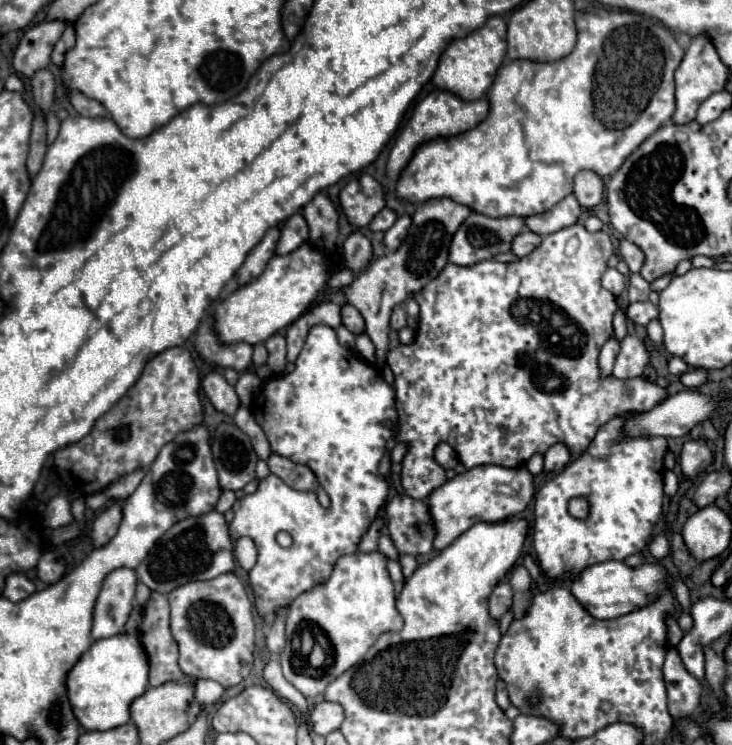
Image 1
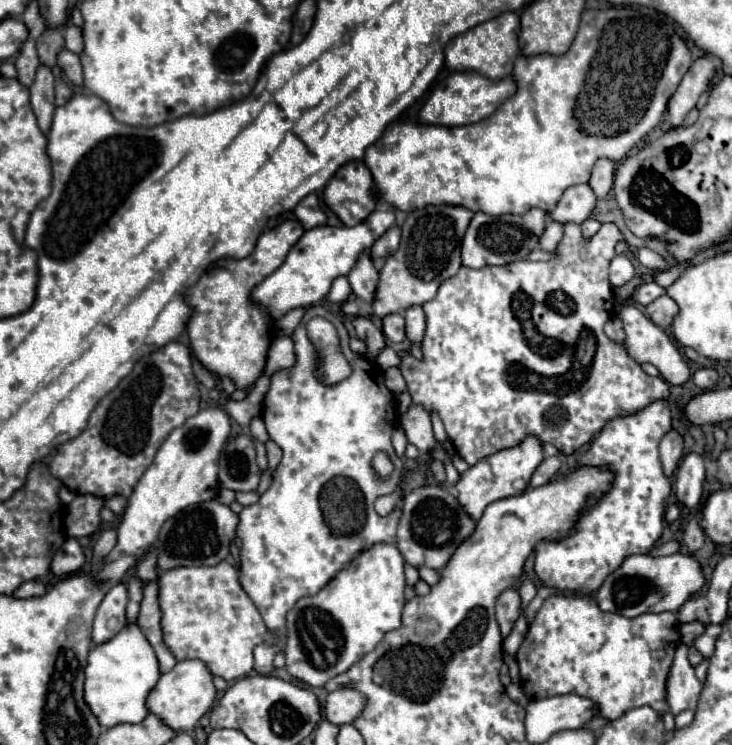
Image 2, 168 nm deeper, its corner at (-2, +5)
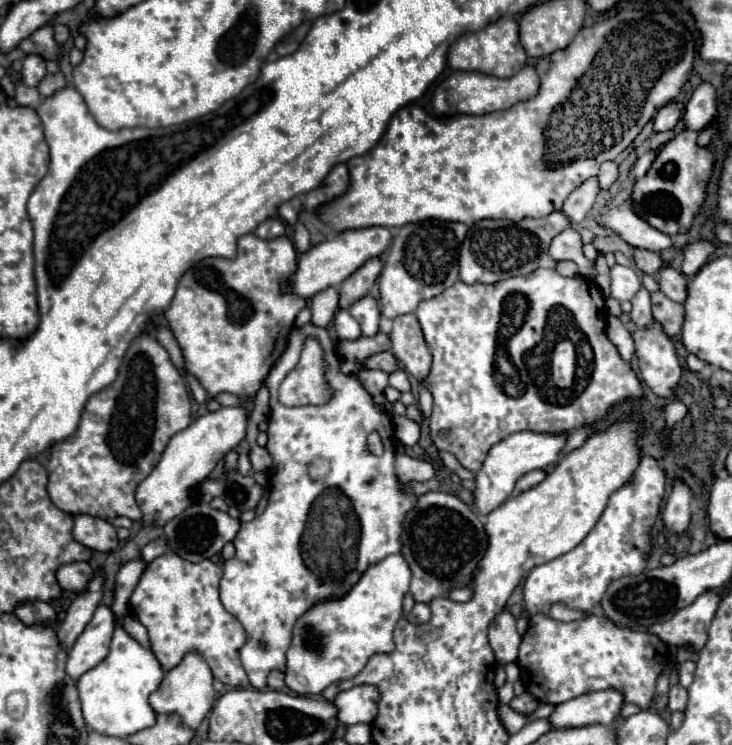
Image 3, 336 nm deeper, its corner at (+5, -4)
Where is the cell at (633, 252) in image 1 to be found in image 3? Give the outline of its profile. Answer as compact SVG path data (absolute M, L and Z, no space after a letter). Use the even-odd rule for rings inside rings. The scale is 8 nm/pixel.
M672 267L660 269L658 283L660 283L660 291L668 299L672 299L676 303L682 303L686 299L686 277L682 273L678 273L676 269L672 269Z

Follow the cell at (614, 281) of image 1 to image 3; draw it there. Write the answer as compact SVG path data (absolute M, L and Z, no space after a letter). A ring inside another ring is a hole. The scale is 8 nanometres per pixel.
M614 265L610 267L610 287L612 287L612 297L618 301L630 301L636 291L640 289L640 279L630 267L624 265Z

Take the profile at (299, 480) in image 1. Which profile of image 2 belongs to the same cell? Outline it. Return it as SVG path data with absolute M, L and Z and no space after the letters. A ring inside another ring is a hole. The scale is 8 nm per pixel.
M267 440L265 448L267 448L269 468L271 468L271 470L275 470L275 468L277 468L277 464L279 464L279 460L281 460L281 448L279 448L279 446L277 446L273 440Z

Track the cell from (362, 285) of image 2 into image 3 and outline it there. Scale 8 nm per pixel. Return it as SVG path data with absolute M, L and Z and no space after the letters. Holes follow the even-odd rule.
M370 293L364 295L364 297L360 297L358 301L354 301L348 311L360 323L364 337L372 337L372 335L378 333L380 309L378 309L378 301Z

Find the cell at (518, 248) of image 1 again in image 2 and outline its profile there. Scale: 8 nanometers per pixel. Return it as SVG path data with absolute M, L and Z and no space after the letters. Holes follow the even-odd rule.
M549 220L547 228L543 232L543 240L539 240L539 248L555 250L557 244L561 242L561 238L563 238L563 224L555 222L555 220Z

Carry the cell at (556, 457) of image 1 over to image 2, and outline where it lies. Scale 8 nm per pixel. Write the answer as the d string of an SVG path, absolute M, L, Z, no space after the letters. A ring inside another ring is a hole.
M547 456L547 458L537 466L537 470L533 472L529 486L535 488L535 486L547 484L547 482L559 472L559 468L561 468L561 460L559 460L557 456Z

